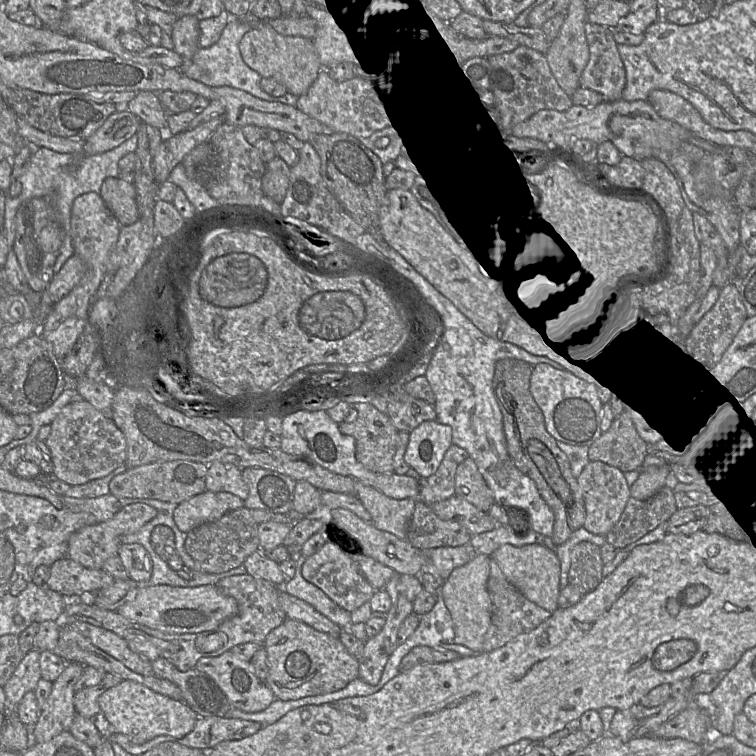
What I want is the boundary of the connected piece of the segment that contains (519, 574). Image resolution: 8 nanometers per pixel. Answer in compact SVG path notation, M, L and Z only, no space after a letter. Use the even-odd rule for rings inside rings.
M504 544L489 557L497 562L505 578L528 600L551 613L559 607L560 561L555 551L540 544L520 547Z

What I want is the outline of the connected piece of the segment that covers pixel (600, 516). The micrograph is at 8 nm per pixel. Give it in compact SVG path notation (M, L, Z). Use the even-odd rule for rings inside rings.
M589 461L579 477L578 485L581 489L585 503L584 528L590 533L606 536L619 521L628 499L630 488L624 472L602 461Z

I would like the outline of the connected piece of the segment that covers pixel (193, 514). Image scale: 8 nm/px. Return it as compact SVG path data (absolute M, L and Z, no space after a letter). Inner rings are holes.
M205 490L179 503L173 518L178 528L188 533L200 524L217 520L243 506L244 501L232 493Z

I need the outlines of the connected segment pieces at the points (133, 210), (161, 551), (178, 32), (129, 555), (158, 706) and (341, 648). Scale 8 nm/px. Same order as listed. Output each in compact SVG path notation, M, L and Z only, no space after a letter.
M108 177L102 184L100 195L122 226L132 225L139 219L134 184Z
M166 525L156 526L151 534L151 542L155 551L168 563L168 565L185 579L193 577L193 571L187 567L175 546L173 530Z
M185 15L178 17L172 29L174 51L184 59L191 59L199 46L199 19L197 16Z
M121 543L118 556L125 566L129 578L136 585L147 584L152 574L153 563L147 549L138 543Z
M122 680L104 691L98 704L111 730L128 736L135 744L144 744L162 735L182 738L194 729L198 718L184 701L176 701L132 680Z
M286 618L270 631L263 647L268 665L265 682L280 700L335 692L359 677L359 660L349 654L339 637L319 631L299 620Z

